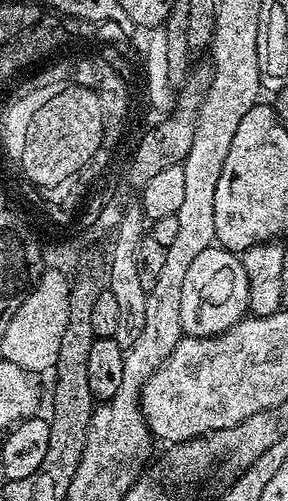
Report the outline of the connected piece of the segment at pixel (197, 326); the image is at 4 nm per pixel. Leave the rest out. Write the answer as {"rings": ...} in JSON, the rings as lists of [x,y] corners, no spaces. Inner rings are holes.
{"rings":[[[219,246],[202,250],[182,282],[182,326],[189,336],[218,336],[245,319],[248,307],[248,279],[239,255]]]}

